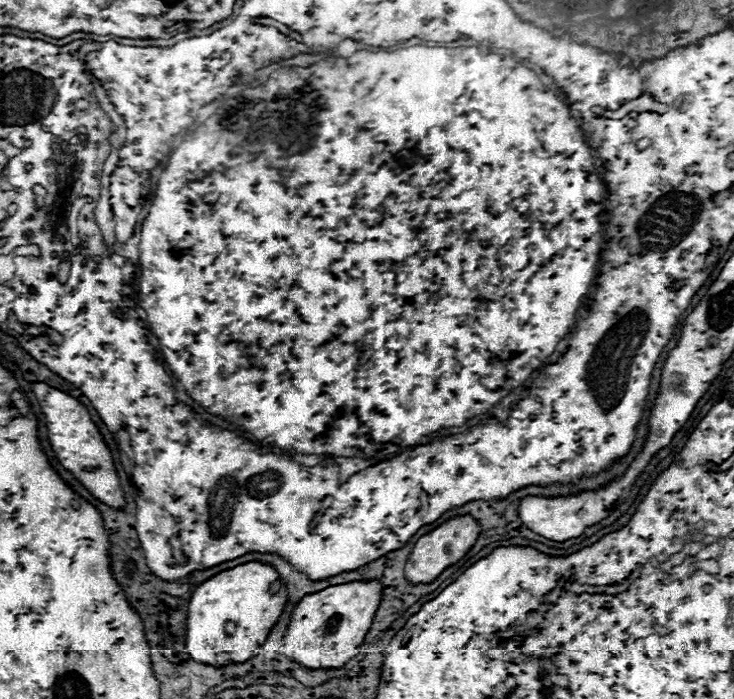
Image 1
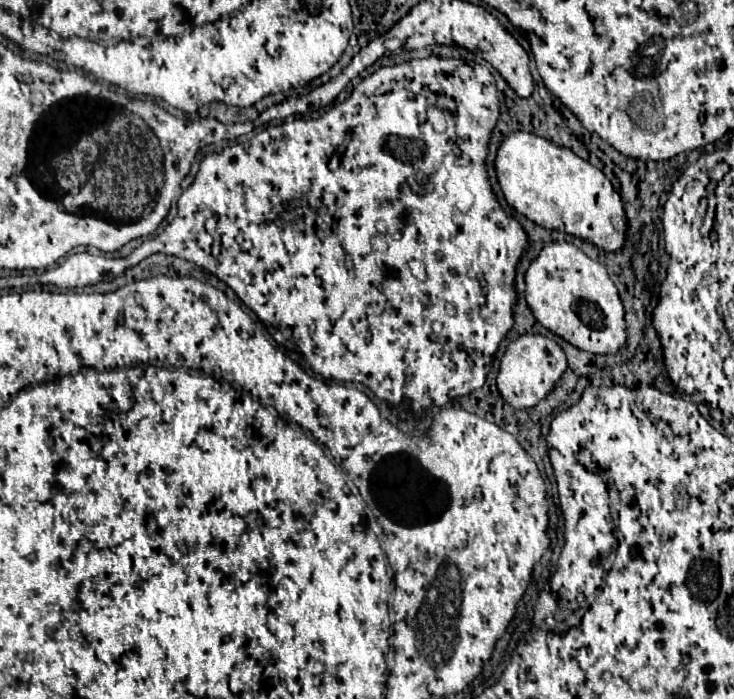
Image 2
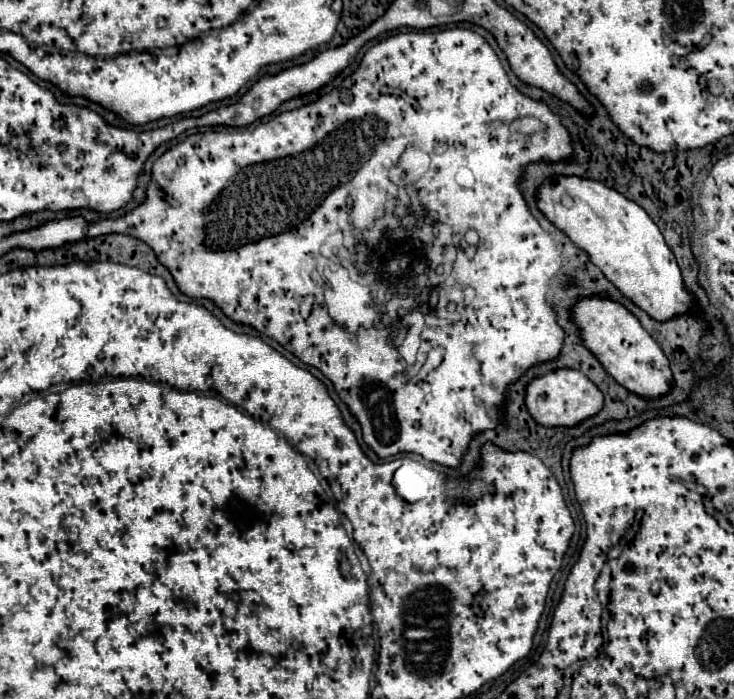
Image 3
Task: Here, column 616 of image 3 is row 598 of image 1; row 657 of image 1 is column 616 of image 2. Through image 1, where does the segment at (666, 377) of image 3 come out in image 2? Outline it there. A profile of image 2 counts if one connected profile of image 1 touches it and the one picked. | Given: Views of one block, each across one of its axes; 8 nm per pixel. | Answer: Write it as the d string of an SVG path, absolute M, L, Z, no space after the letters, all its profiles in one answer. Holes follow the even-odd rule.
M554 240L548 242L540 254L530 262L526 270L526 290L524 290L524 302L532 310L534 318L552 334L560 336L568 344L590 352L590 354L616 354L620 348L626 346L628 332L626 332L626 320L624 320L624 306L620 302L618 290L614 282L608 278L608 272L604 264L598 260L588 258L580 248L576 248L572 242L566 240Z

